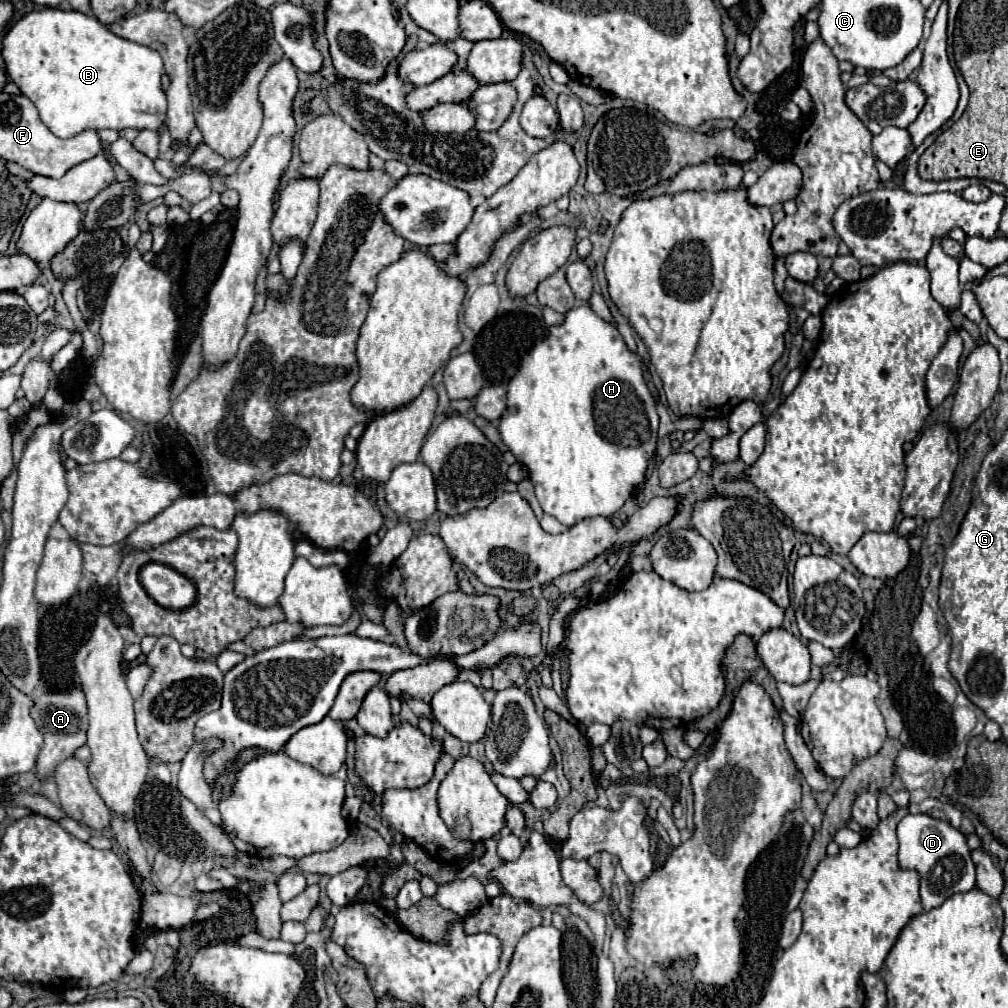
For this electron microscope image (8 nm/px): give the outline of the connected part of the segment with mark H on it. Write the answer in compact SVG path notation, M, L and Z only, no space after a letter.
M580 305L570 309L568 313L564 313L564 323L562 325L554 325L548 327L548 335L546 339L542 339L538 345L532 347L532 351L528 351L524 355L524 361L520 363L520 369L516 371L516 377L512 377L510 385L508 385L508 407L500 417L500 437L504 441L504 445L514 453L516 461L520 465L526 467L528 471L528 479L532 481L534 489L536 489L536 497L540 507L550 513L552 517L556 517L558 521L562 521L566 527L572 527L576 523L580 523L582 519L588 517L610 517L616 511L622 509L622 505L626 503L626 499L632 497L634 489L638 485L644 483L644 475L648 469L650 459L654 457L656 451L656 439L658 439L658 413L656 413L656 403L648 391L648 385L644 381L644 373L642 373L642 365L636 353L632 353L622 335L618 333L618 329L600 319L588 305Z

